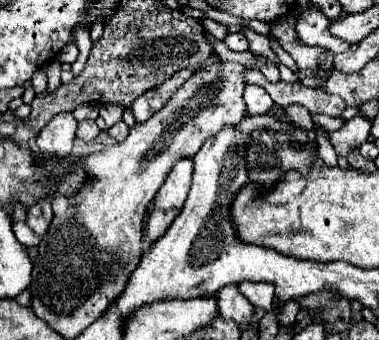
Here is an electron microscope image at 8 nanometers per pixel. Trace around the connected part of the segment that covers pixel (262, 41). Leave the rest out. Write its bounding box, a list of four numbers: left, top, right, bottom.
[241,26,279,62]

